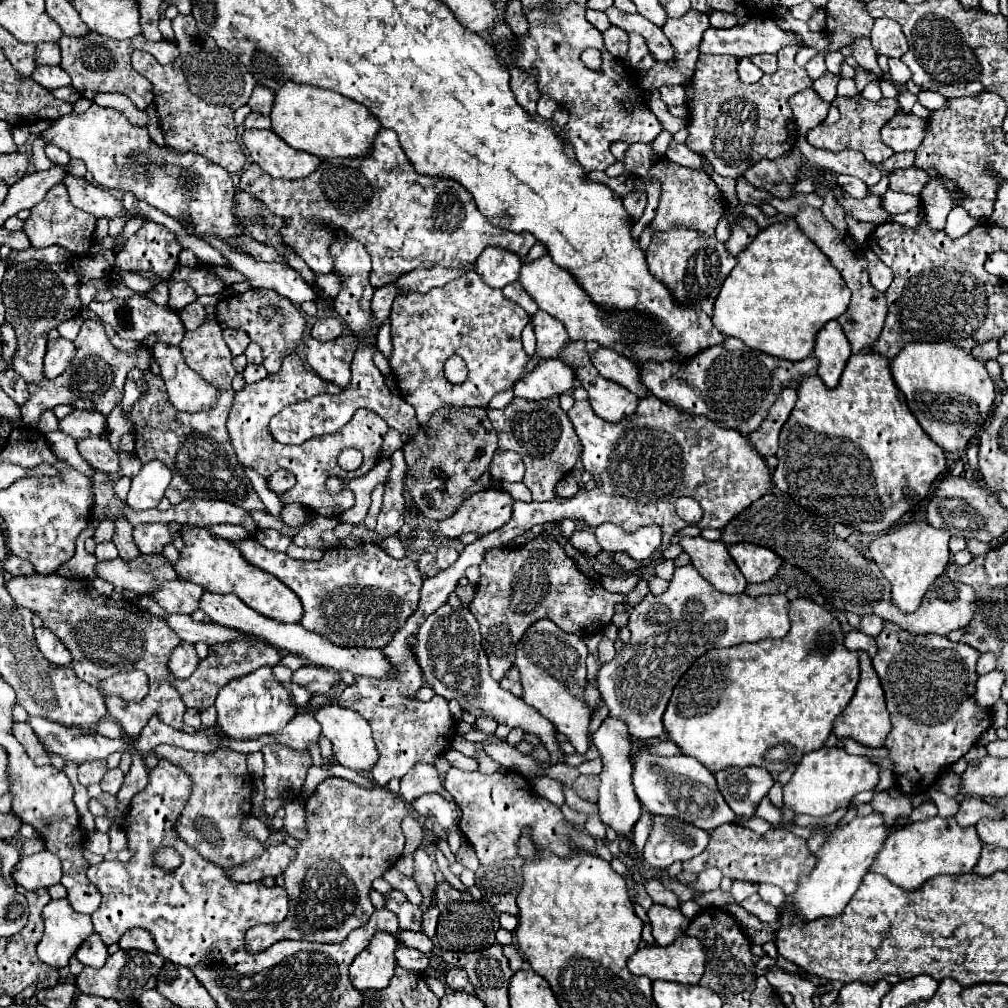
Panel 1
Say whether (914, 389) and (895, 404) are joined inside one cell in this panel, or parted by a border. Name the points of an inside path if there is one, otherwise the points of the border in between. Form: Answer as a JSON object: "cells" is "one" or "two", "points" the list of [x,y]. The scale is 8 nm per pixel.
{"cells":"two","points":[[890,360],[894,382],[905,394],[911,413],[917,418],[922,430],[939,447],[942,447],[948,455]]}

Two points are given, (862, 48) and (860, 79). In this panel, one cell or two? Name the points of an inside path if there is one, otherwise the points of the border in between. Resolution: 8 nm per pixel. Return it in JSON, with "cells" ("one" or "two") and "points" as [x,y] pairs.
{"cells":"two","points":[[859,65],[865,67],[867,71],[876,73],[879,77],[885,77]]}

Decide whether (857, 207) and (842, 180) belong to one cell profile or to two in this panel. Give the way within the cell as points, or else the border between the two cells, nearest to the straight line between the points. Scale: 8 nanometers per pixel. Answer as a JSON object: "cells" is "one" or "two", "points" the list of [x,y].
{"cells":"two","points":[[835,185],[842,188],[842,190],[846,194],[852,195],[855,199],[865,199],[867,195],[870,195]]}

